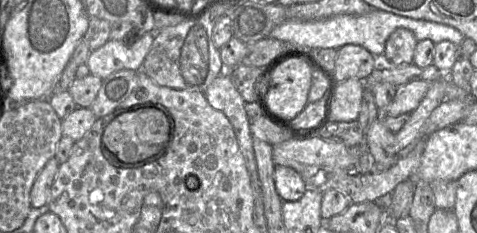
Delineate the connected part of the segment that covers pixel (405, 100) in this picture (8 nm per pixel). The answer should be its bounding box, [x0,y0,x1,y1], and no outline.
[383,79,429,116]

